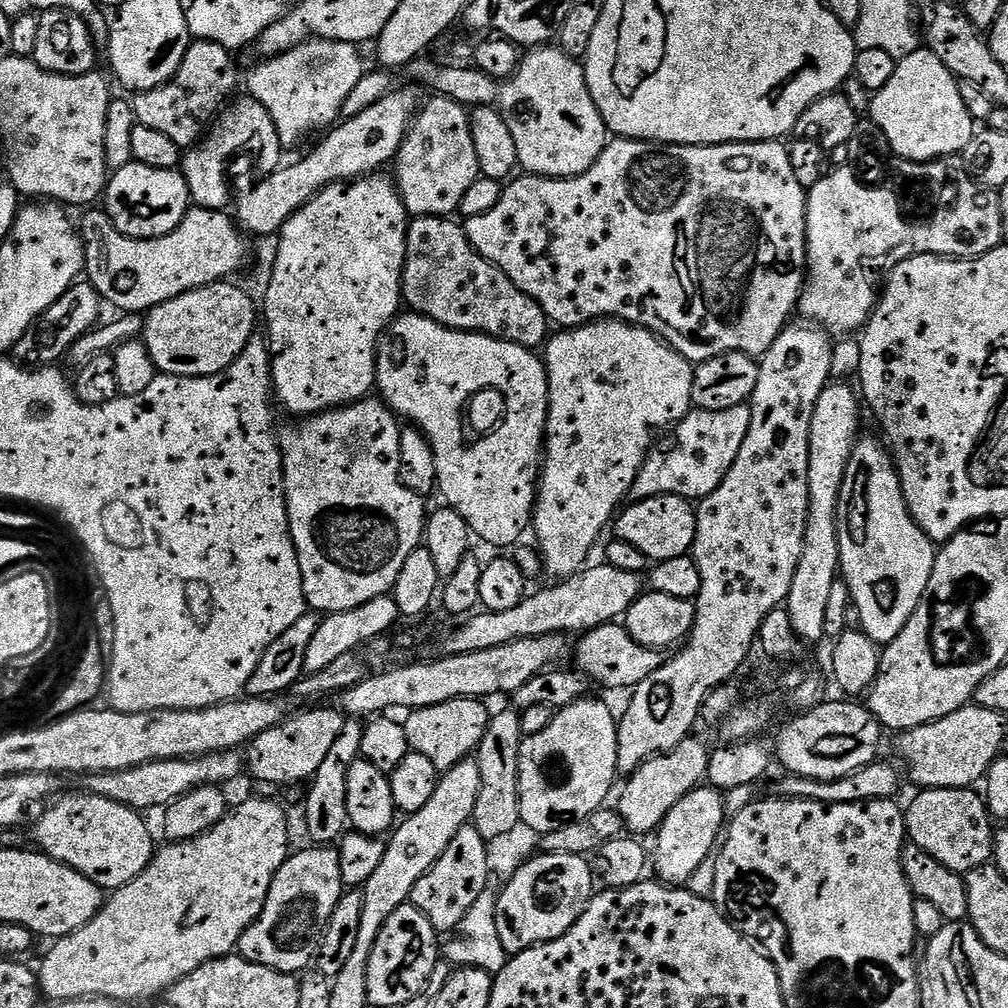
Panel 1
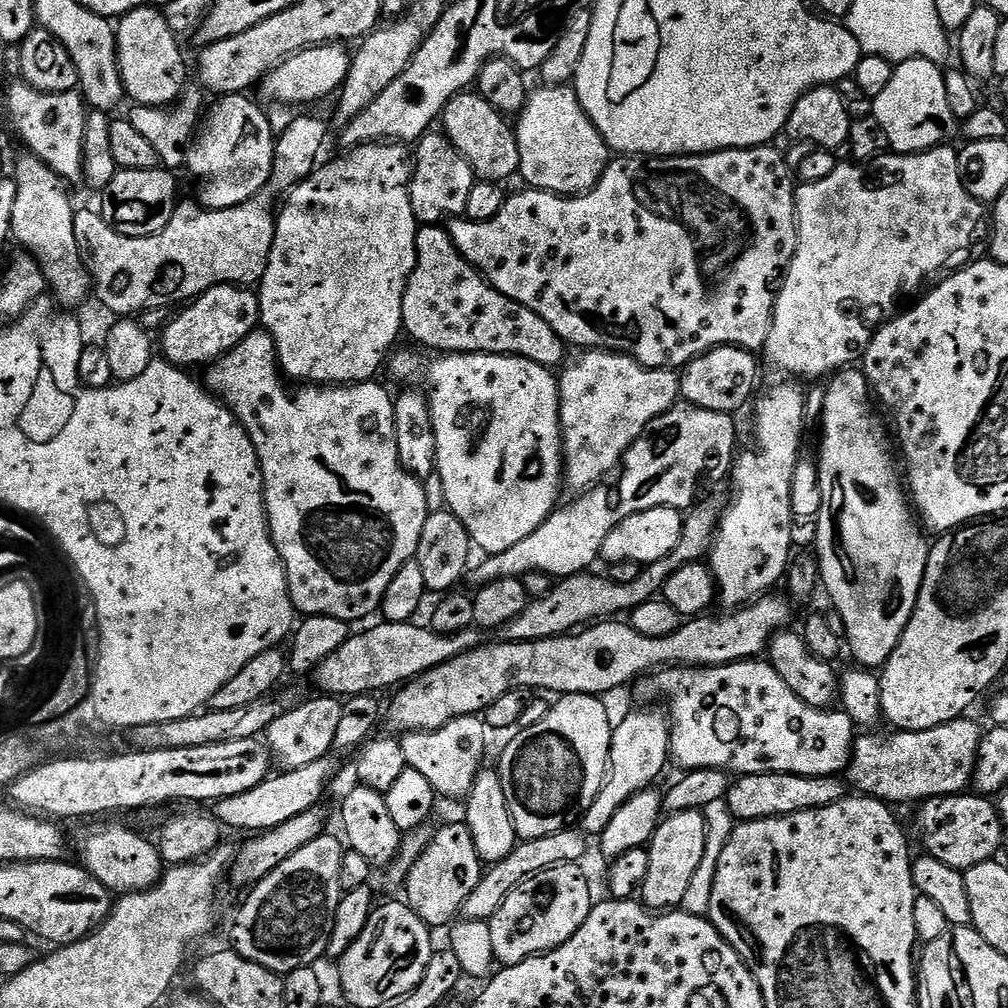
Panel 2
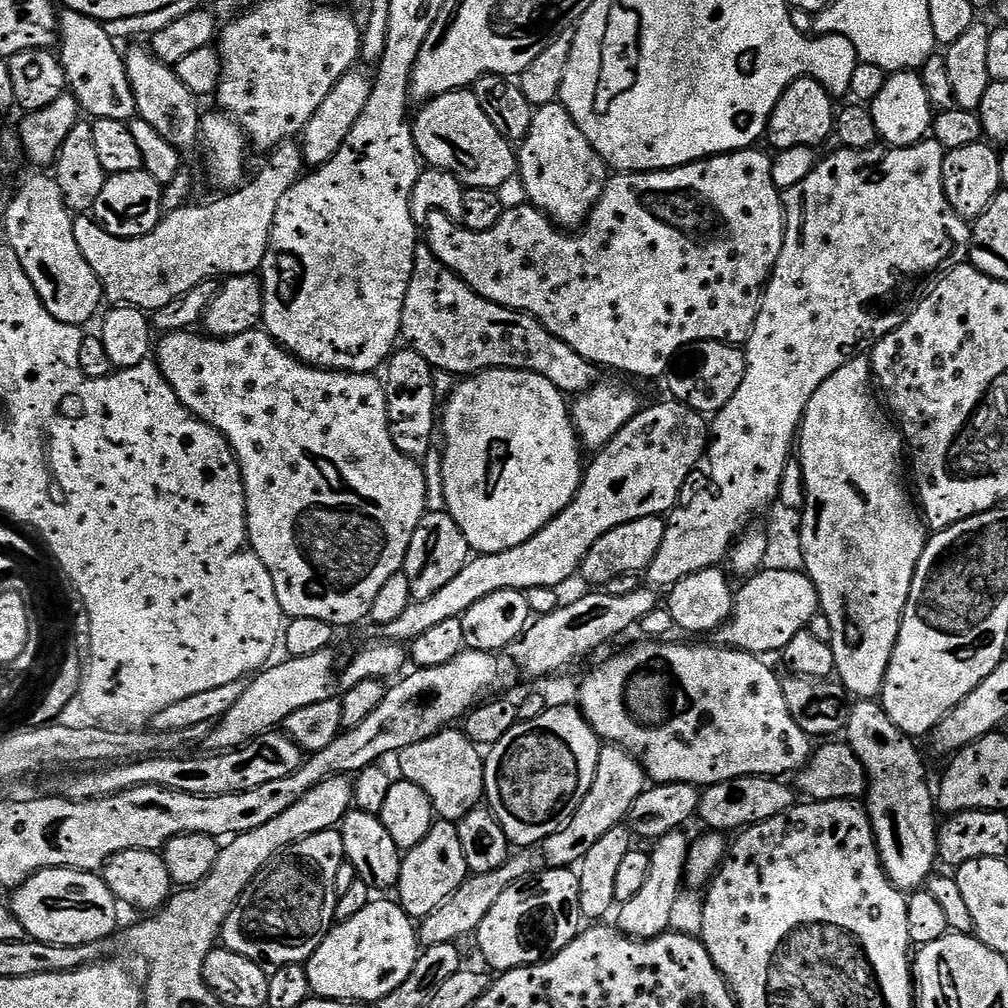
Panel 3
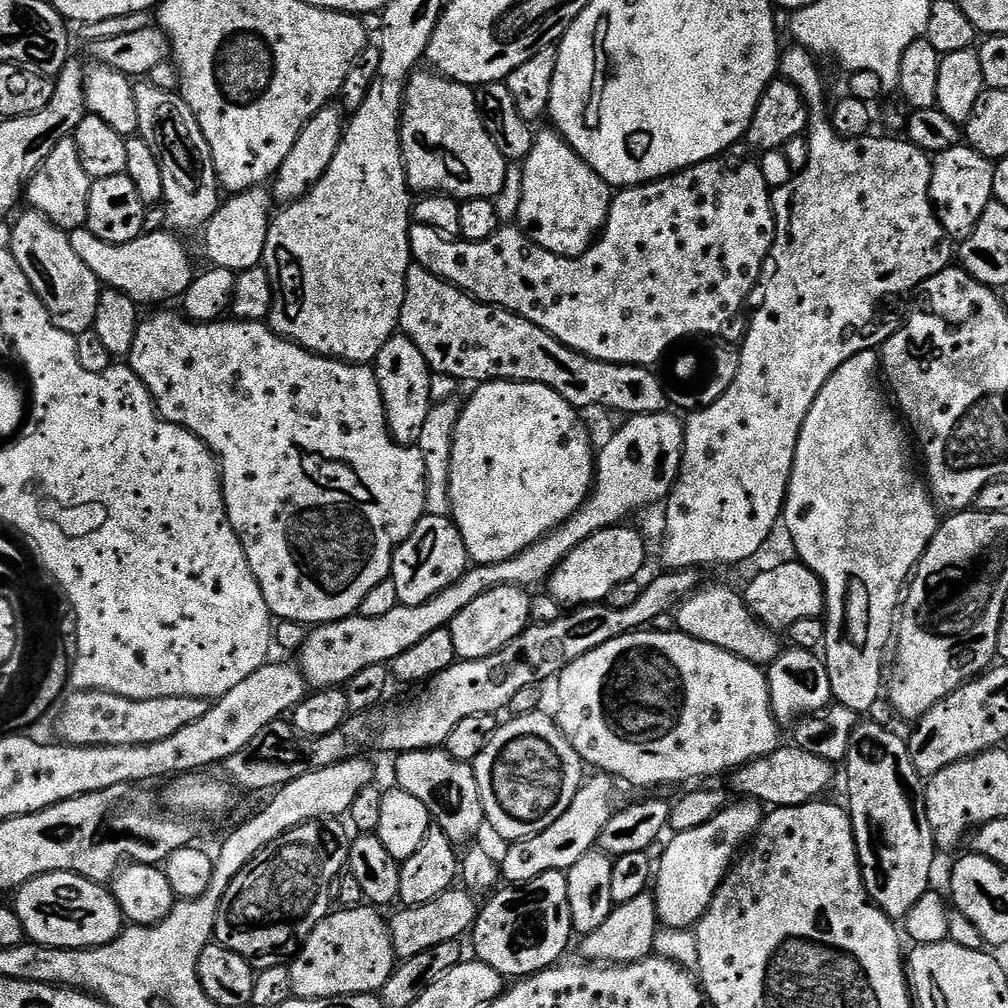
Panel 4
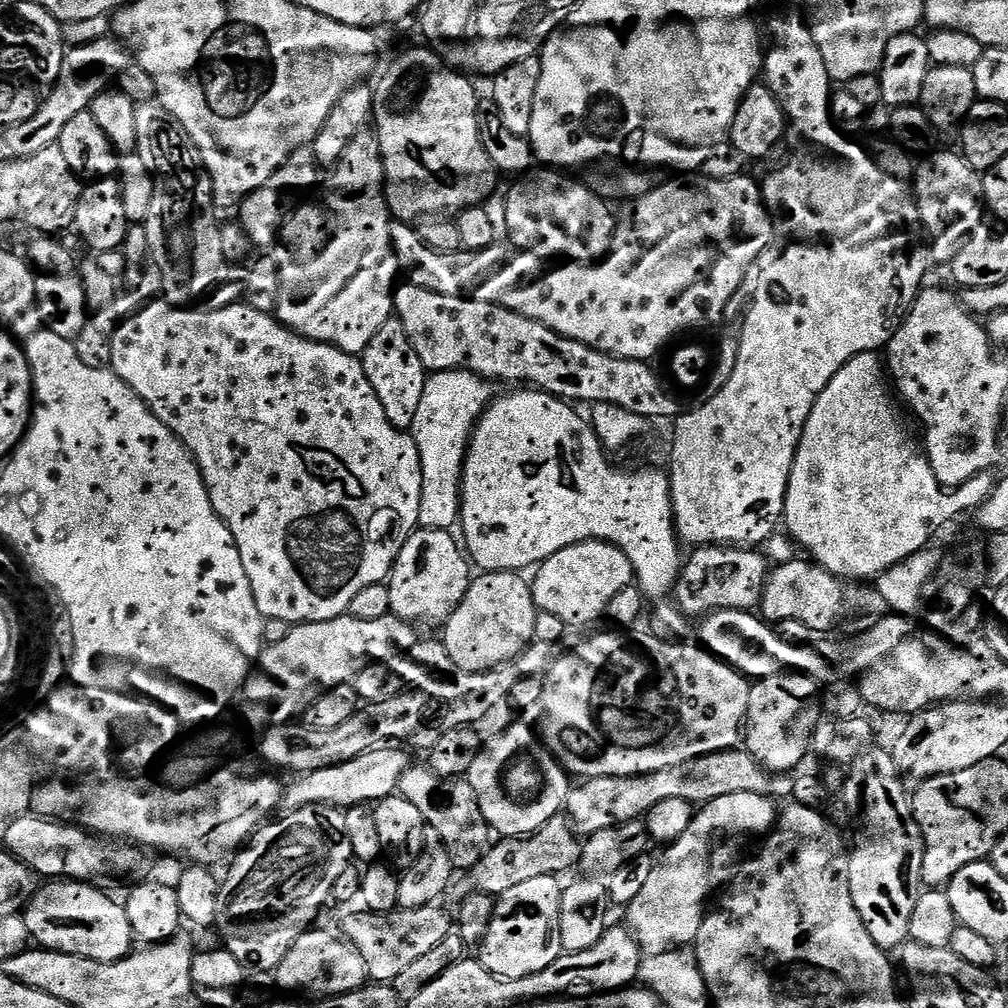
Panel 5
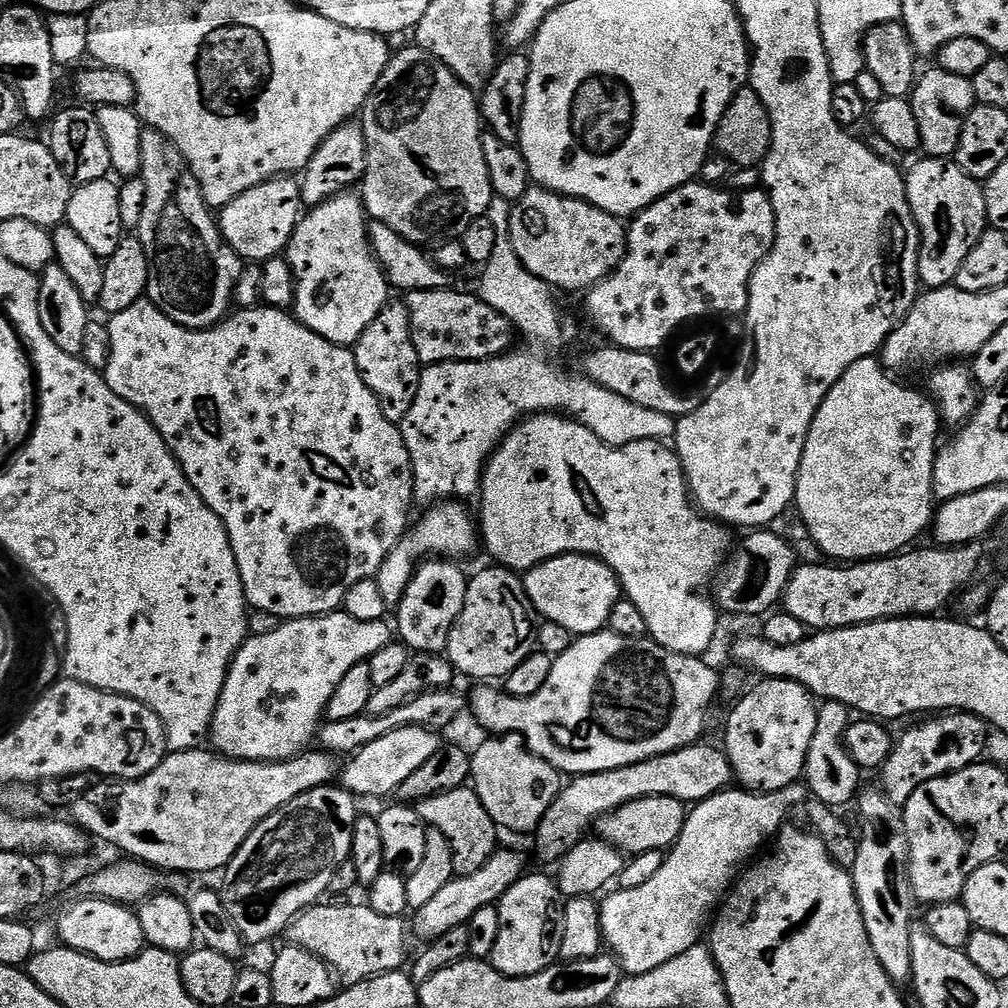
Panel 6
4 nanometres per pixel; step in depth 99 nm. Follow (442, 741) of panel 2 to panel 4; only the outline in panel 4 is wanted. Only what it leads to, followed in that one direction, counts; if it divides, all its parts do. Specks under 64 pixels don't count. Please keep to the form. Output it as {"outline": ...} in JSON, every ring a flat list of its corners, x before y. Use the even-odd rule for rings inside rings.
{"outline":[[443,747,402,752,395,760,395,783,403,792,414,794,414,798,418,798,422,806,426,806,435,827,442,829,451,840,468,840,480,827,485,827,478,778,475,767,469,761,459,760]]}

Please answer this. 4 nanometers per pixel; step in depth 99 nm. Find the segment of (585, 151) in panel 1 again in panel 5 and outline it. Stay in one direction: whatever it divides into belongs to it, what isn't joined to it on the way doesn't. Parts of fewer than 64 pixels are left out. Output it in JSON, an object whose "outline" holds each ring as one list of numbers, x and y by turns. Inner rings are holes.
{"outline":[[544,166,539,170,533,171,531,175,527,177,528,180,525,184,520,184,516,189,513,190,512,193,507,193,506,196,506,226,508,227,508,231,506,233,507,239,511,241,515,247,519,248,521,252,529,252,530,254,534,254,535,256,539,256,541,261,544,262,552,262,548,260,552,260,555,256,561,256,559,259,564,262,599,262,607,256,608,251,612,249,612,237,616,234,616,226,618,223,617,213,612,213,613,205,609,203,607,199,599,191,596,192,592,188,587,188,586,185,583,184,580,180,575,180,575,175,569,174,564,170,553,170,551,167]]}

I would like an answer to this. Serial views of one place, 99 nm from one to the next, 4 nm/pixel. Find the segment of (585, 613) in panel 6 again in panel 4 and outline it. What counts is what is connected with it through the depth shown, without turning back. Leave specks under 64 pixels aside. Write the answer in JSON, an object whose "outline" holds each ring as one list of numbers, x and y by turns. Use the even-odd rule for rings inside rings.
{"outline":[[617,526,603,528,586,542,574,546,570,554,553,570,546,581,546,588,550,595,561,606,579,606,581,604,598,604,607,601,610,590,621,582,637,579,644,568,644,559,648,556,648,548,644,540,632,528]]}

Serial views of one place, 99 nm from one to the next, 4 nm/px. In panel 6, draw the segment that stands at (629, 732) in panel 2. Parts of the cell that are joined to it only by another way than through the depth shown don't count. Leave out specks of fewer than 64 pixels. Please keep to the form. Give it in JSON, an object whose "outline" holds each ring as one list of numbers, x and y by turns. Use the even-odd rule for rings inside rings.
{"outline":[[497,850,486,862,486,866,482,866,482,870,474,870,474,874,469,876,456,876,433,900,426,902,426,906,415,909,415,935,417,932,424,942,431,942,450,930,465,927,478,910,482,910,483,907,493,907,502,899,506,890,510,890,510,886,514,886,514,882,518,882,525,872,522,853]]}

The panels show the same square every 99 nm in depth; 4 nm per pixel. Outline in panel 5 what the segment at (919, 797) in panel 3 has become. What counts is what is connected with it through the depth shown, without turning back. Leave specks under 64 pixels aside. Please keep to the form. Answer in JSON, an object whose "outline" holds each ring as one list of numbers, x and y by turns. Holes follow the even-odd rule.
{"outline":[[878,746,869,747,867,750,861,752,856,761,854,761,847,769,848,781,844,784,844,800,852,808,857,808,860,811,860,849,855,849,852,856,852,897,854,898,855,906,860,912,860,917,863,918,868,924,870,934,880,948,885,950,893,950,900,943,903,945,909,939,908,931,910,930,910,918,914,918,914,906,918,902,922,885,920,879,925,879,926,876,926,841,924,839,924,830,921,828,920,823,916,821,916,816,912,812,912,796,910,795,910,788,906,783,905,777,902,775,899,764,896,763,895,755,891,751,888,752,884,748]]}

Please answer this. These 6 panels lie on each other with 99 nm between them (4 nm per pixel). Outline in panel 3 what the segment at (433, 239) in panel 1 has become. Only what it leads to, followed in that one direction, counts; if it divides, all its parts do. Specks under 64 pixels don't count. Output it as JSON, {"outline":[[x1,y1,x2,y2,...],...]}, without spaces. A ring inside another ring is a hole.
{"outline":[[424,242,416,245,414,270,410,286,406,290,406,302,402,306,400,330,403,339,418,354,422,354,422,358,426,358,426,362,432,365,433,369,440,371,441,368,444,372,453,372,456,378,467,378,491,368,517,368,538,373,565,394,587,392,598,380,597,365,582,358,578,350,566,346,562,338,550,334,550,330,546,330,546,326,539,324,530,313,498,306,498,302,482,298,454,270,444,265]]}

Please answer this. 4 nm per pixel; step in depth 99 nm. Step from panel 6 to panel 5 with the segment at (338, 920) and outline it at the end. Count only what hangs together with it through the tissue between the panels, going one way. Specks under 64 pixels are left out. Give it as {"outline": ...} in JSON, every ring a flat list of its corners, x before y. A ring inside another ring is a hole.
{"outline":[[435,903,421,908,400,908,387,915,362,910,357,916,349,918,347,939,359,946,366,958,368,975,373,981,394,982,402,970,408,969,418,958,423,958,432,947,442,942,442,938,446,938,446,934,453,932,453,913,451,916,440,907,444,906]]}

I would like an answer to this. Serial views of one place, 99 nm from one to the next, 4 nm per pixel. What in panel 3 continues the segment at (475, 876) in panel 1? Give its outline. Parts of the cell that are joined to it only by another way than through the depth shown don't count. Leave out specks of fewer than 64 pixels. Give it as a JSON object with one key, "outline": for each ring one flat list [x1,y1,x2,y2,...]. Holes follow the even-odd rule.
{"outline":[[437,819,430,834,426,834,426,838,418,842,418,846,409,848,403,853,401,876,394,887,394,892,407,916,423,918,438,910,438,906,442,906,442,902,446,902,446,898,450,898,450,894,454,894,454,890,462,886,468,875,470,871,465,851,462,850,457,825,450,820]]}

